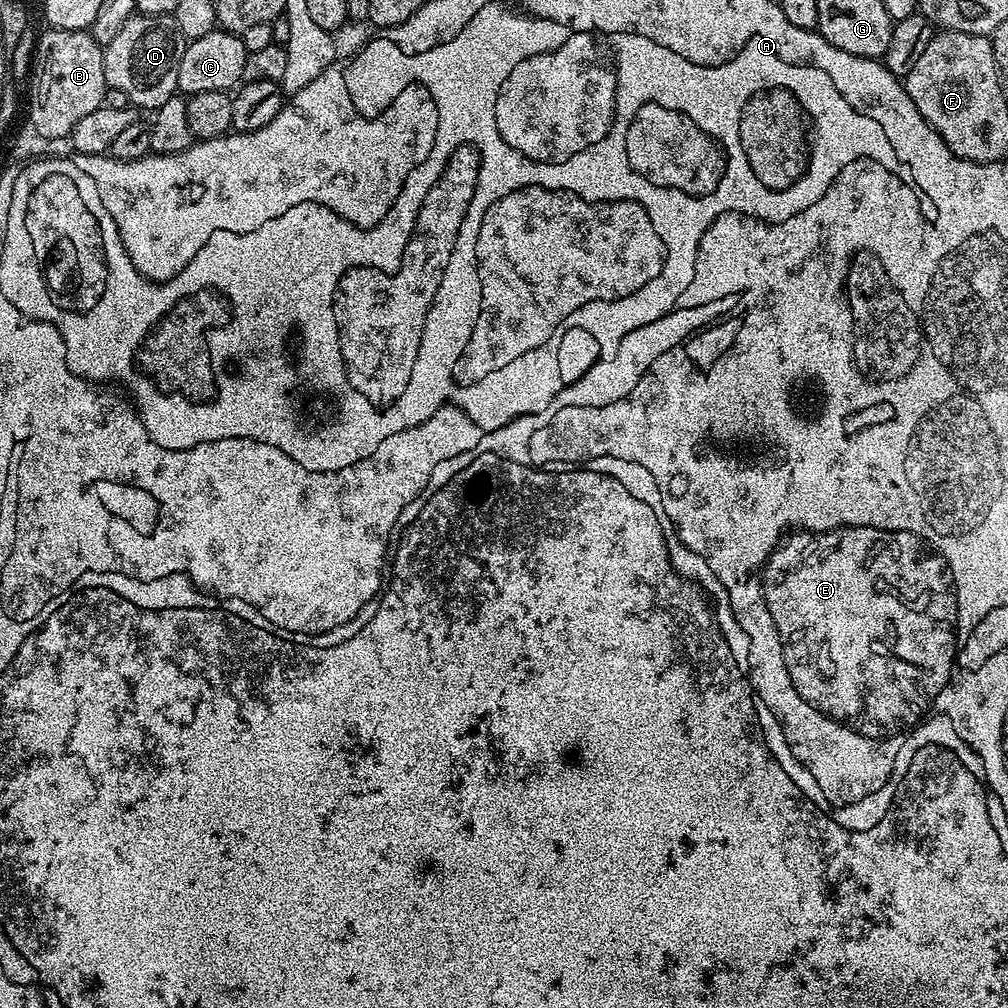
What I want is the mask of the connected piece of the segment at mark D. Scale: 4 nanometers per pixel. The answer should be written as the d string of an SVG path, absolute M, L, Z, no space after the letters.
M133 14L122 26L122 30L110 41L103 45L104 65L106 66L106 82L109 88L123 90L130 102L137 109L149 108L155 110L162 106L171 96L178 92L178 62L182 62L186 41L182 30L178 30L175 15L146 16Z

